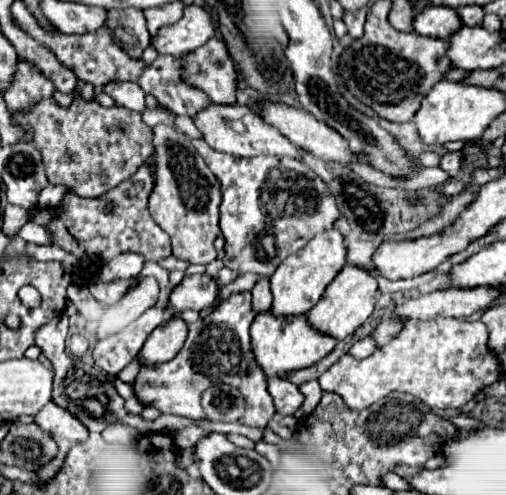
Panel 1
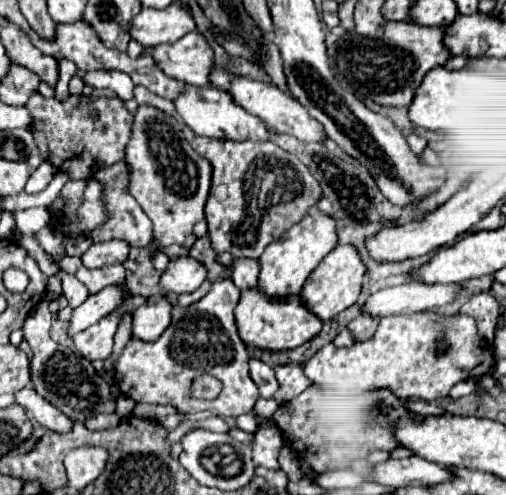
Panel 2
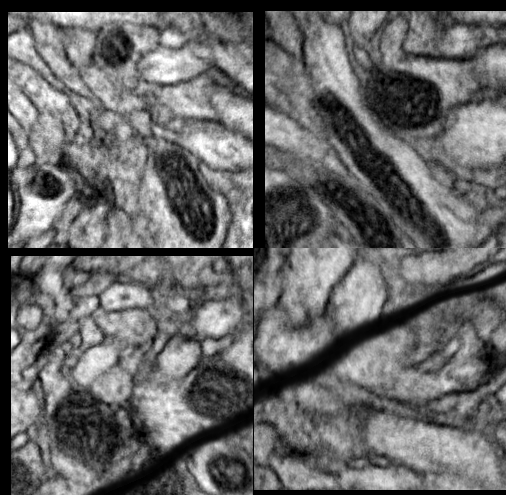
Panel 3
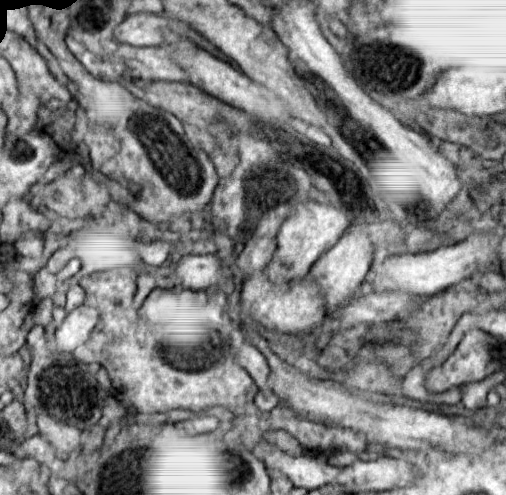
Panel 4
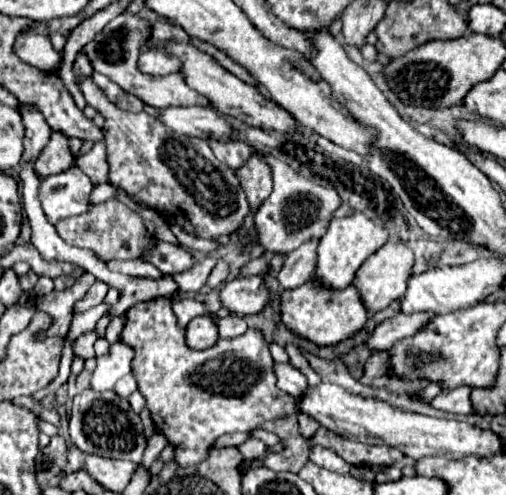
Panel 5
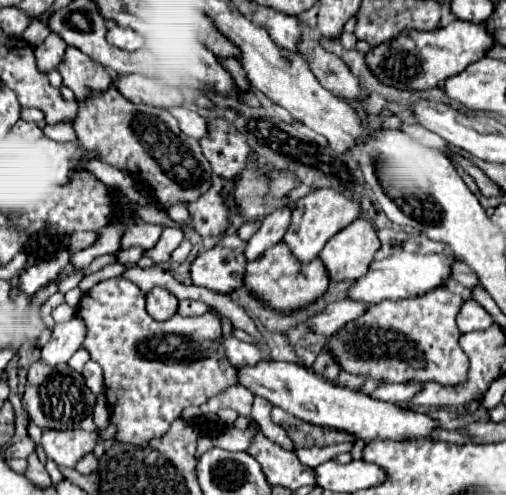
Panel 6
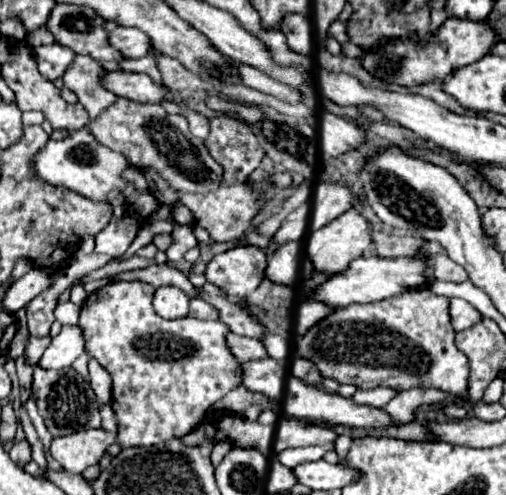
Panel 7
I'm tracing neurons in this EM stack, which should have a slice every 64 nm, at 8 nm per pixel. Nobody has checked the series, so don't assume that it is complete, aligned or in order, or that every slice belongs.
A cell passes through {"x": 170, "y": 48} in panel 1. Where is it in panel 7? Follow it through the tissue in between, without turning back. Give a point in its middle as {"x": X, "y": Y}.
{"x": 132, "y": 44}

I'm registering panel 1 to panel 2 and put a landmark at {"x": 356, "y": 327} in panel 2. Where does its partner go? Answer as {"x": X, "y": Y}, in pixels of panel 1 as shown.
{"x": 373, "y": 339}

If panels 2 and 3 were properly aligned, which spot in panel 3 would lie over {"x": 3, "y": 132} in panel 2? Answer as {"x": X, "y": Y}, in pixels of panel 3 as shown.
{"x": 32, "y": 167}

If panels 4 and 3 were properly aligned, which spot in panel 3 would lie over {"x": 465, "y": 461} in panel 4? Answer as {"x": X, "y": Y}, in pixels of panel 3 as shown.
{"x": 452, "y": 473}

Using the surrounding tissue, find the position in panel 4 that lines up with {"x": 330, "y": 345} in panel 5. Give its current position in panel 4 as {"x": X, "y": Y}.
{"x": 289, "y": 325}

